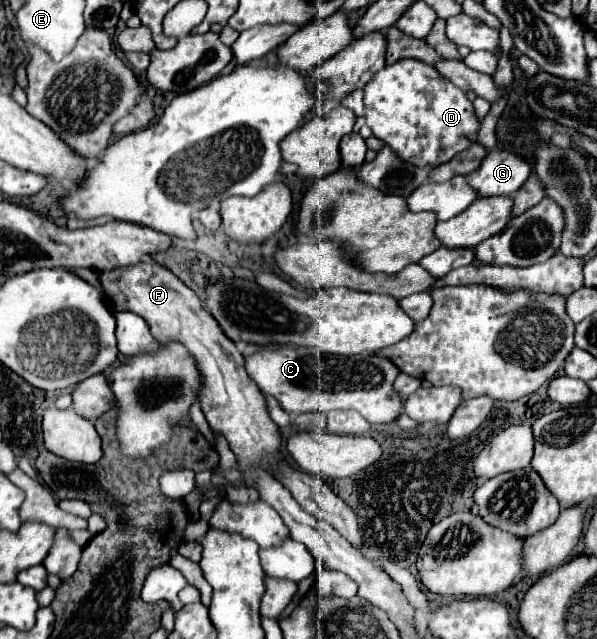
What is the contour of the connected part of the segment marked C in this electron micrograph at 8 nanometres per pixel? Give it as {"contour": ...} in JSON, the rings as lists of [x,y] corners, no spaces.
{"contour":[[[261,348],[245,360],[247,374],[257,382],[265,396],[273,396],[279,406],[295,416],[305,412],[357,410],[371,424],[393,422],[401,414],[399,394],[393,390],[393,380],[399,370],[383,358],[371,354],[333,356],[315,348]]]}

